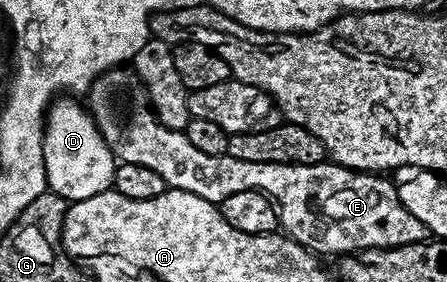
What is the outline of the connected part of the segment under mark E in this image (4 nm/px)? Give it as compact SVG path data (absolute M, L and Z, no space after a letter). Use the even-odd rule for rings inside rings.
M120 65L98 74L89 99L90 113L119 163L145 165L145 169L160 175L168 188L188 191L216 205L223 204L225 197L233 197L233 193L262 191L274 202L282 230L312 253L338 257L349 251L422 243L428 238L424 223L417 221L399 200L398 186L382 174L356 173L334 161L293 165L237 161L228 154L201 153L184 132L161 125L147 101L142 81L130 66Z

